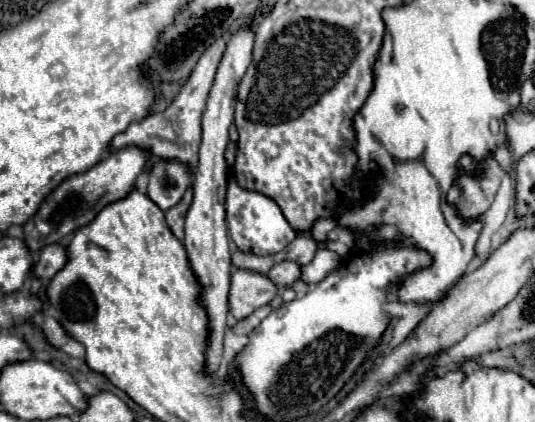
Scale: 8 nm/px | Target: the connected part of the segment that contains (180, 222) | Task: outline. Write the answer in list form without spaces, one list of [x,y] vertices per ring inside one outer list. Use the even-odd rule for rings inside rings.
[[[188,188],[186,194],[184,194],[184,198],[182,198],[174,208],[170,208],[170,210],[166,212],[168,228],[172,230],[172,234],[174,234],[176,238],[184,238],[184,216],[186,216],[190,204],[192,204],[192,188]]]

